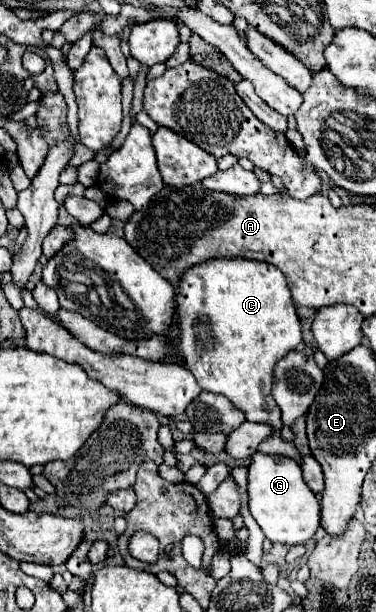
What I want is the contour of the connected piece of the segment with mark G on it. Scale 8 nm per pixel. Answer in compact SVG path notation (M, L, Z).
M254 453L248 471L248 509L264 535L272 543L284 545L302 545L310 541L320 527L320 505L316 495L304 483L300 465L284 455Z

